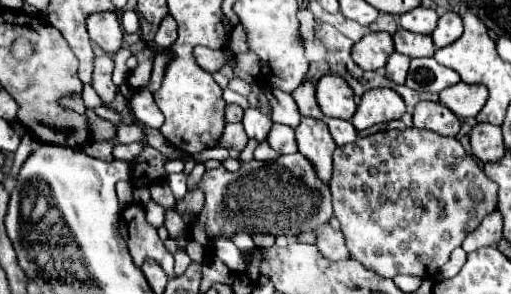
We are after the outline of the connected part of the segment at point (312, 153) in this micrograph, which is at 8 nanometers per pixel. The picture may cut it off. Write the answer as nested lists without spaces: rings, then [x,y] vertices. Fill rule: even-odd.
[[[302,118],[302,122],[296,128],[296,142],[298,142],[298,152],[312,162],[316,176],[324,184],[328,184],[332,174],[332,154],[336,150],[336,144],[328,132],[326,122]]]

